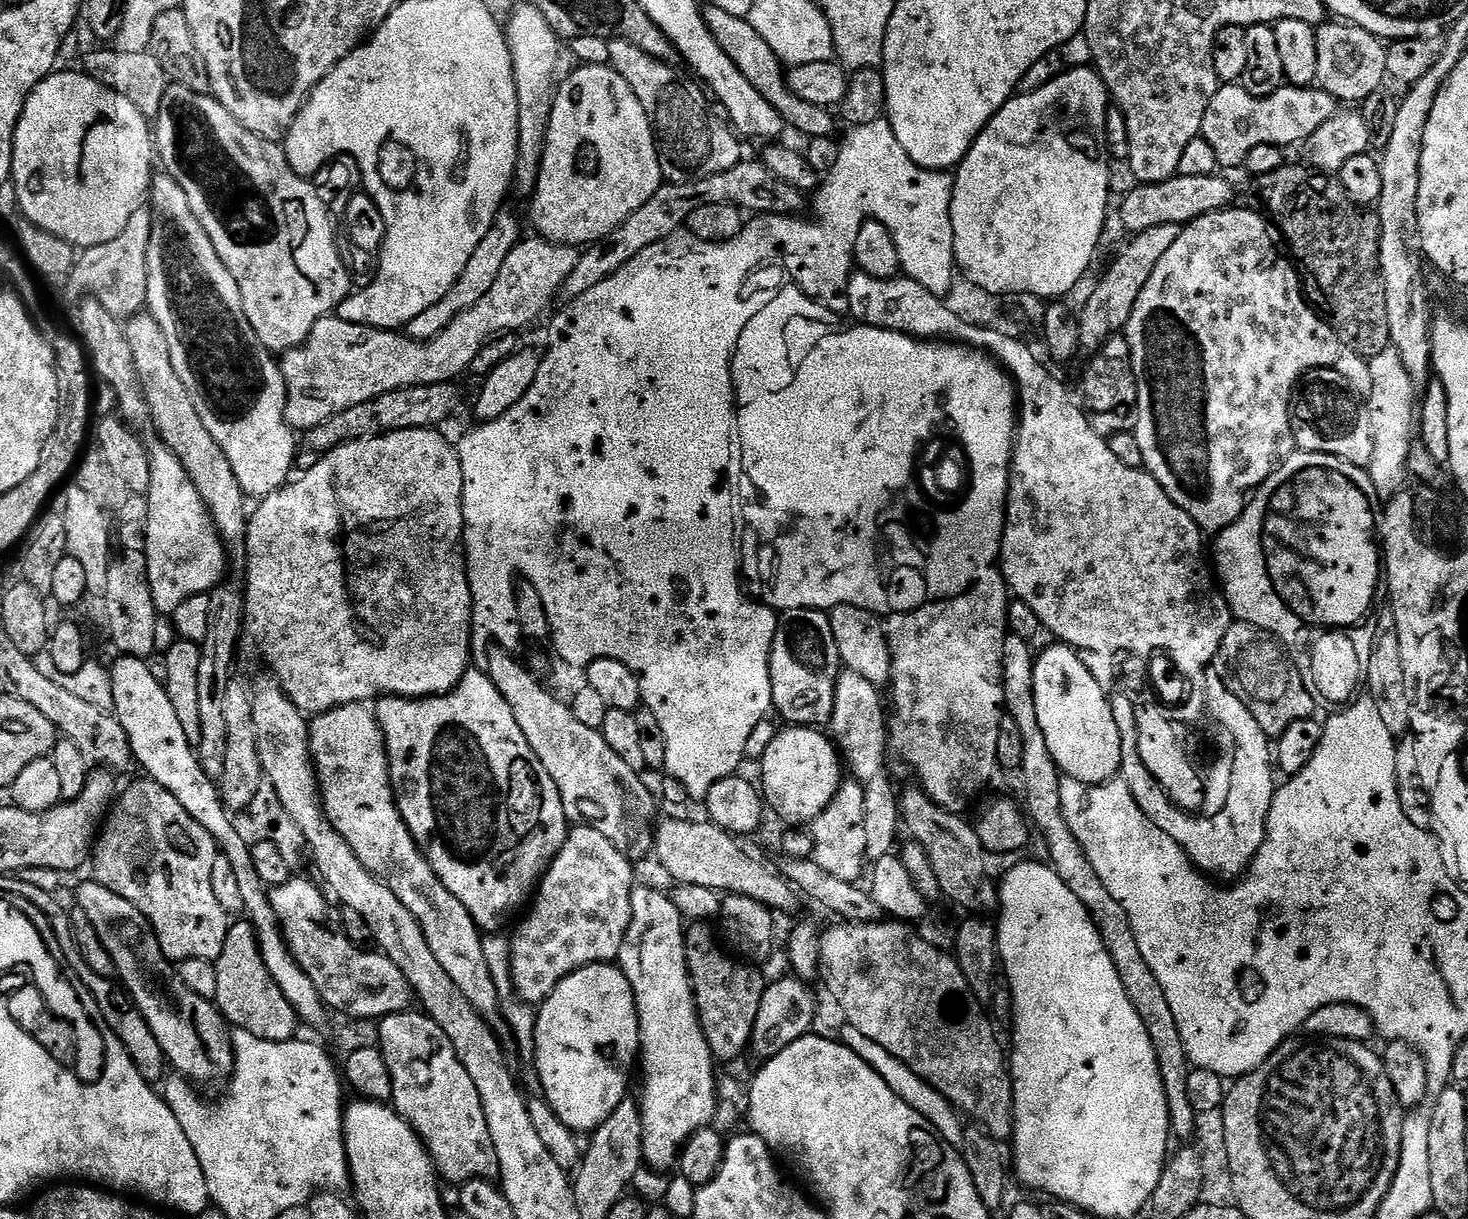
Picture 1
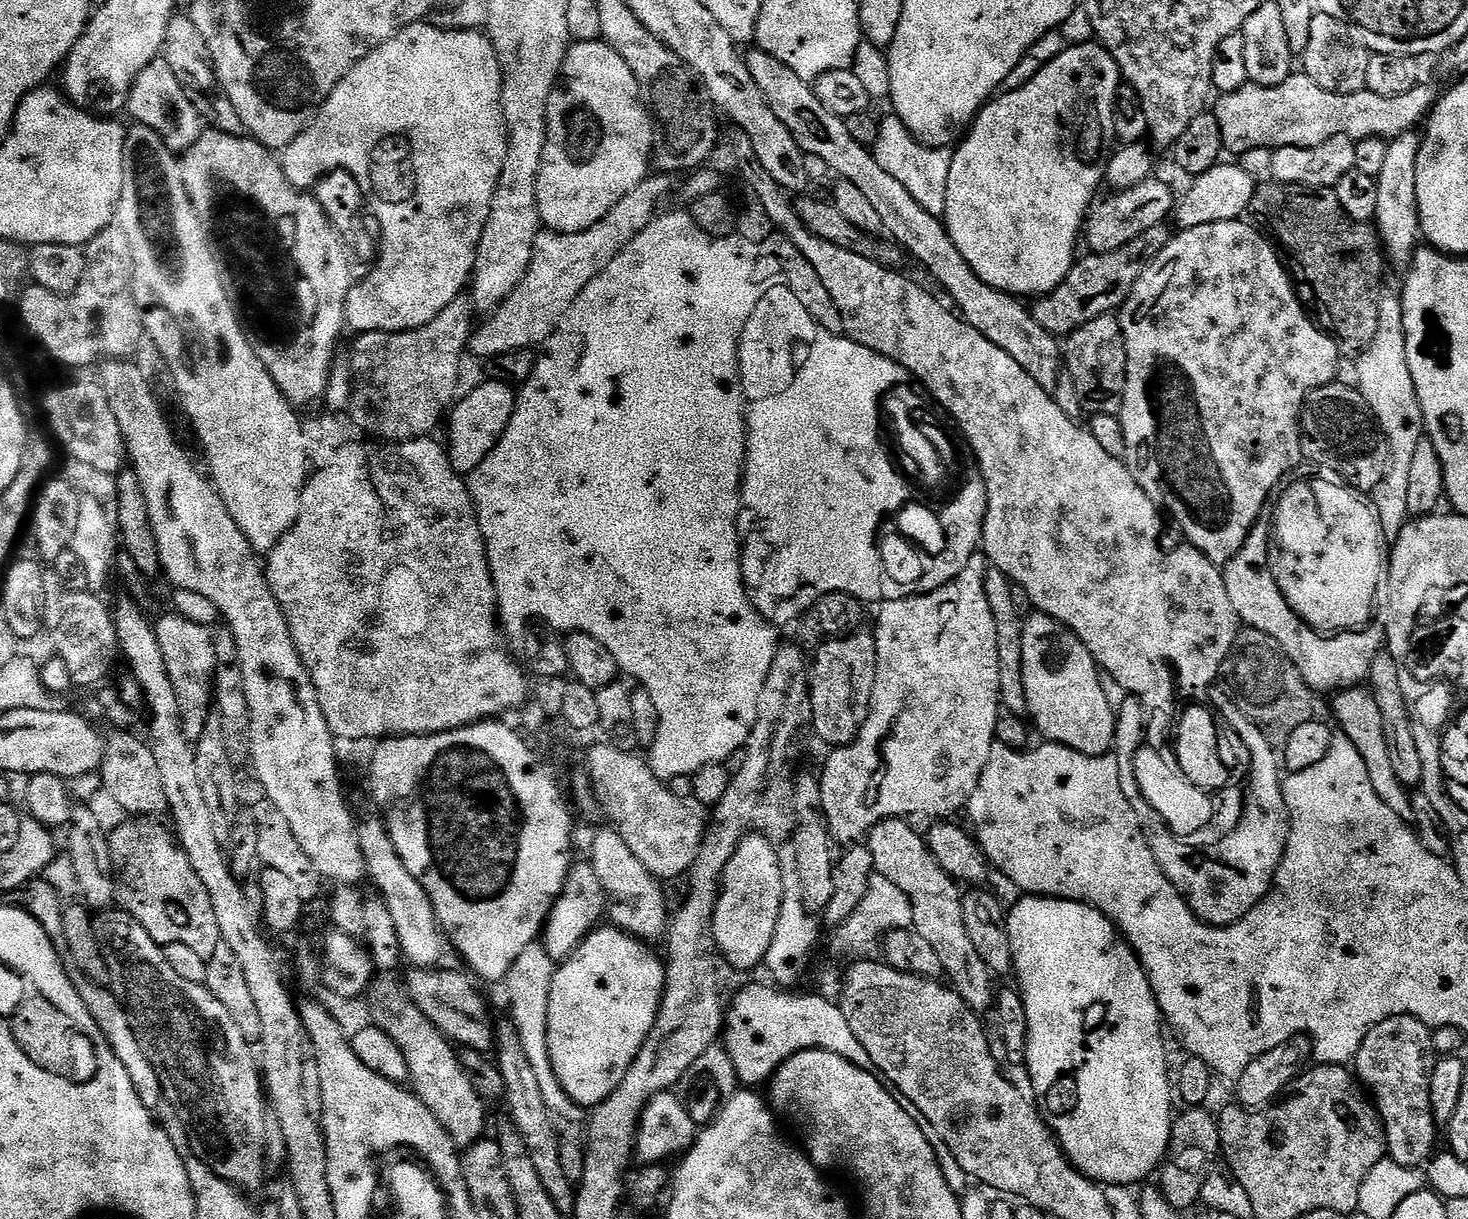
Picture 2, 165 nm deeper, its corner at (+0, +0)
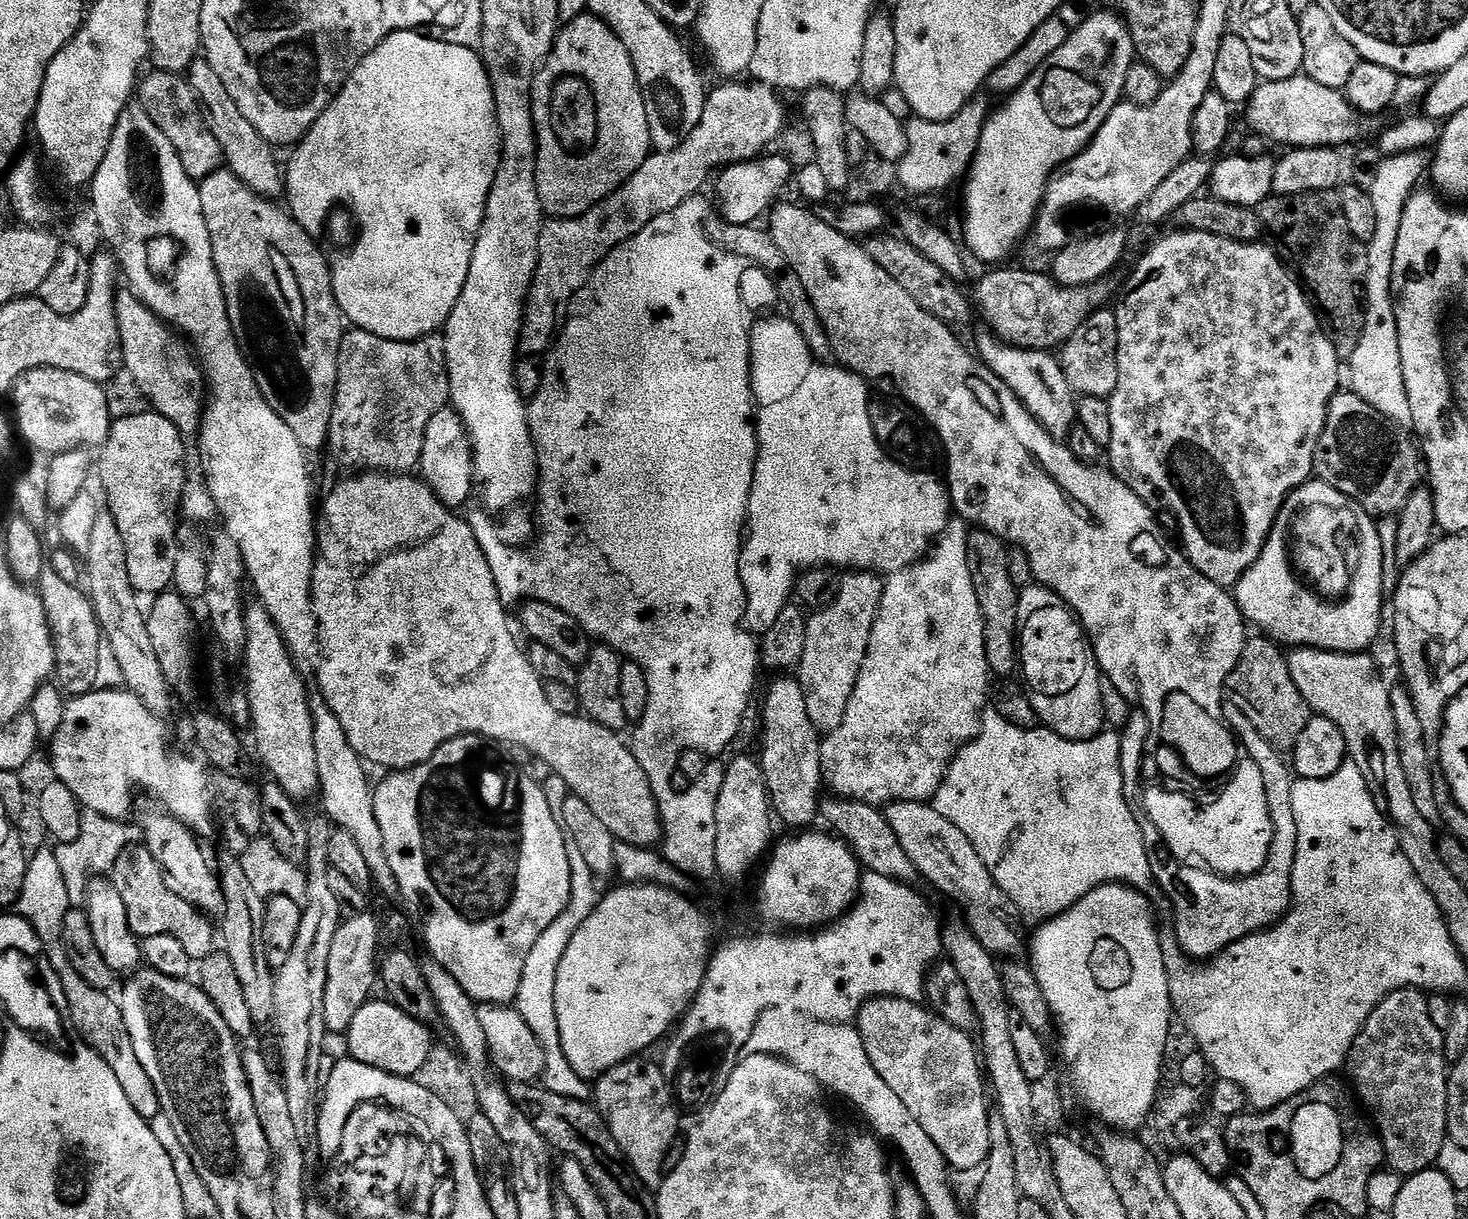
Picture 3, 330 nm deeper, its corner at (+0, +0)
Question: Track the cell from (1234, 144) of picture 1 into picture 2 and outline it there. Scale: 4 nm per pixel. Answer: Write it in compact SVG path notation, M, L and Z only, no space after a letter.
M1293 74L1273 88L1263 88L1251 82L1242 85L1238 90L1225 92L1219 97L1214 114L1218 118L1218 126L1222 130L1222 142L1230 153L1239 154L1246 150L1258 150L1259 148L1285 148L1286 146L1298 146L1309 148L1318 146L1335 136L1348 136L1352 140L1365 140L1371 136L1393 138L1404 132L1411 132L1431 112L1438 99L1438 92L1427 88L1424 82L1417 83L1414 90L1410 90L1401 96L1383 96L1367 90L1354 94L1334 94L1330 90L1322 90L1318 82L1314 82L1309 76Z

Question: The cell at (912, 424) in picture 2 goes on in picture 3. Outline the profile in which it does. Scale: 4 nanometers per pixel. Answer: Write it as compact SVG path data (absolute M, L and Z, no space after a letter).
M890 375L887 379L864 378L863 385L865 411L873 439L882 446L890 460L895 462L895 466L910 469L918 476L926 474L937 478L944 476L948 502L953 506L956 497L952 492L951 457L939 425L928 419L927 412L924 412L919 404L913 404L912 400L908 399L907 392L904 392L894 376Z

